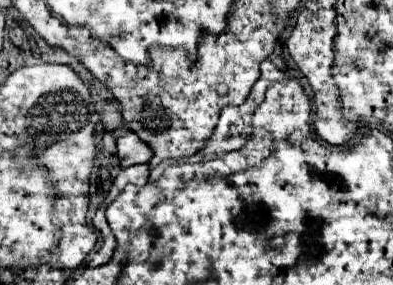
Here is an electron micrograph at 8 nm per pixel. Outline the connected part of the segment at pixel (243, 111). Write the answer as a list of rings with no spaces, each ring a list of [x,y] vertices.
[[[269,59],[267,61],[263,61],[261,63],[261,77],[257,79],[257,83],[253,85],[253,89],[251,89],[251,93],[249,93],[249,97],[247,97],[247,101],[243,103],[243,105],[239,105],[239,107],[225,107],[223,111],[221,111],[221,117],[219,117],[219,127],[215,129],[215,133],[213,133],[213,137],[207,141],[207,147],[203,149],[203,151],[199,151],[197,155],[193,155],[193,157],[187,157],[187,159],[181,159],[181,161],[175,161],[175,159],[167,159],[167,161],[161,161],[153,171],[151,171],[151,181],[157,181],[161,175],[163,175],[163,171],[165,171],[165,167],[167,165],[175,165],[175,163],[199,163],[199,161],[205,161],[205,155],[209,155],[209,157],[219,157],[219,155],[223,155],[223,153],[231,153],[231,151],[237,151],[237,149],[241,149],[245,143],[247,143],[247,139],[251,137],[251,119],[253,119],[253,113],[255,113],[255,109],[259,107],[259,103],[263,101],[263,97],[265,97],[265,91],[267,91],[267,87],[269,85],[273,85],[275,81],[287,81],[287,75],[283,73],[283,71],[279,71]]]

